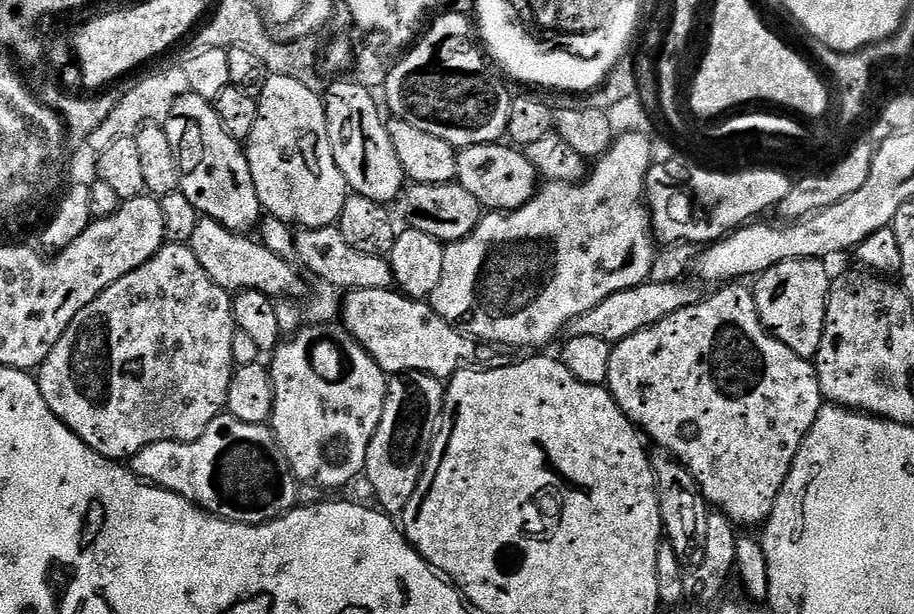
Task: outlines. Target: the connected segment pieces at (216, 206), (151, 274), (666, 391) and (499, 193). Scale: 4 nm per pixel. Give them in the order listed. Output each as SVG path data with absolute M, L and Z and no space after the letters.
M193 94L179 97L166 124L164 133L174 146L180 167L180 191L190 198L200 216L209 216L222 226L241 234L247 233L262 217L260 199L254 190L248 157L241 141L230 138L222 126L215 107Z
M168 242L156 251L154 258L138 266L138 270L118 278L118 282L114 282L105 292L98 294L98 298L90 302L90 306L83 308L74 318L74 322L70 322L70 326L66 326L62 338L58 338L54 350L50 350L50 354L38 369L40 393L46 406L84 445L94 449L99 456L104 456L108 460L131 461L132 456L138 454L138 450L146 450L146 446L154 446L154 442L174 442L175 440L183 444L194 442L202 438L204 431L211 428L214 418L225 411L234 373L233 343L236 331L236 319L232 313L230 293L222 286L215 284L210 274L202 270L202 262L194 258L188 244Z
M732 282L727 286L720 286L716 293L709 298L701 298L697 304L686 306L670 318L662 318L649 328L638 330L630 334L625 340L615 344L610 354L610 374L608 375L607 389L616 399L616 405L627 414L629 420L649 441L656 443L657 449L669 452L680 463L687 466L698 482L700 492L713 509L719 510L736 526L741 524L763 525L774 510L778 494L790 474L792 464L796 461L798 450L804 445L806 434L814 426L818 414L822 410L822 393L820 383L816 377L816 366L812 360L804 360L790 346L778 342L764 329L764 323L756 309L756 297L751 287L743 288L743 283Z
M504 142L479 144L459 149L458 174L456 180L474 198L478 198L481 209L494 212L512 212L526 206L538 191L538 173L536 167L528 161L527 155L519 147L509 146Z

